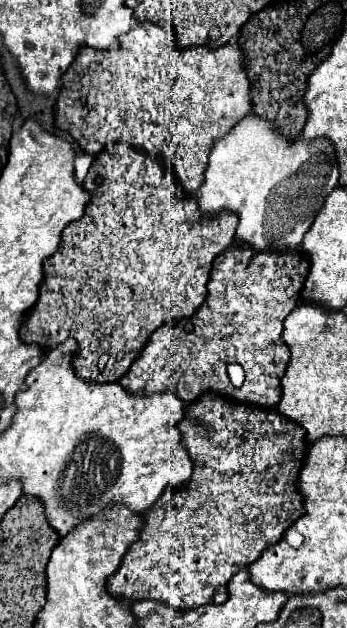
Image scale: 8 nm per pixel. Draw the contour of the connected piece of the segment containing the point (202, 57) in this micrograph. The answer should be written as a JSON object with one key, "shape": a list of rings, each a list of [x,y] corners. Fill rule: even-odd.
{"shape":[[[139,22],[137,28],[119,38],[119,48],[95,50],[91,46],[81,46],[61,80],[63,88],[55,106],[57,126],[67,130],[81,148],[87,148],[87,154],[101,152],[109,142],[137,144],[141,150],[163,156],[177,174],[179,186],[187,194],[195,194],[201,186],[215,140],[225,136],[253,106],[251,84],[247,78],[241,46],[237,42],[227,42],[219,48],[179,48],[173,26],[161,22]]]}

